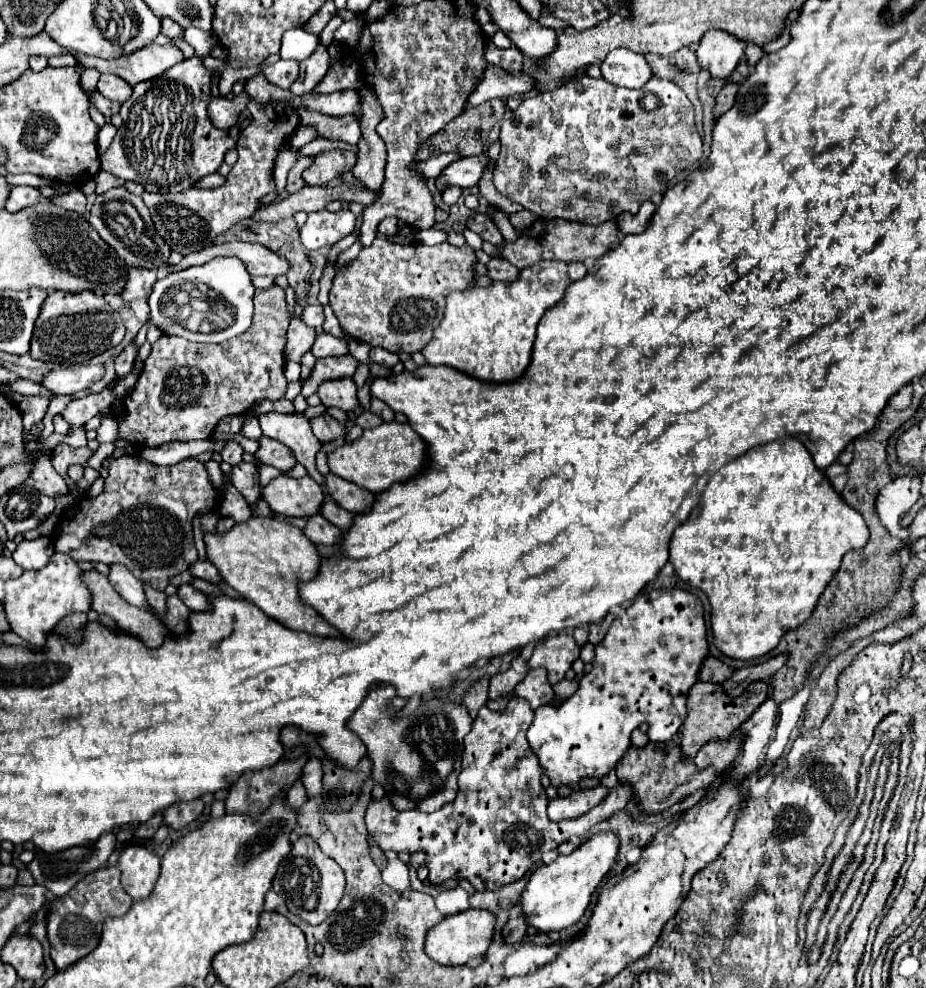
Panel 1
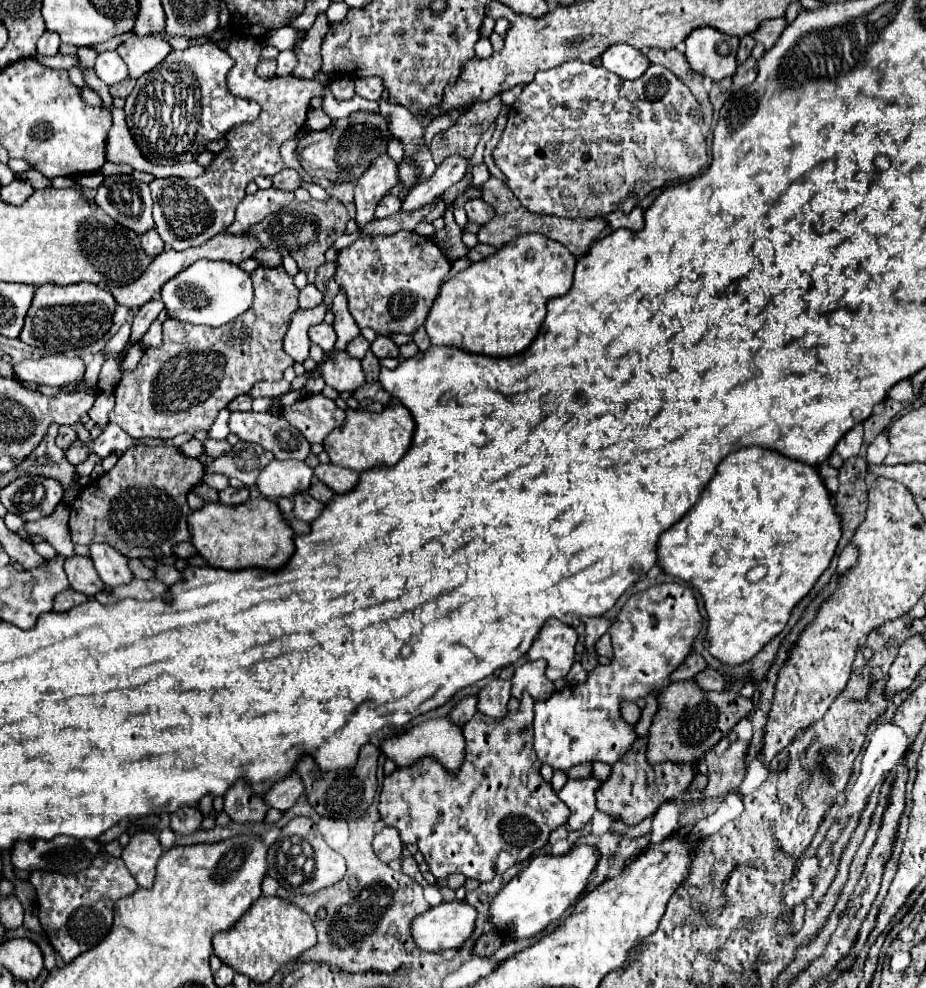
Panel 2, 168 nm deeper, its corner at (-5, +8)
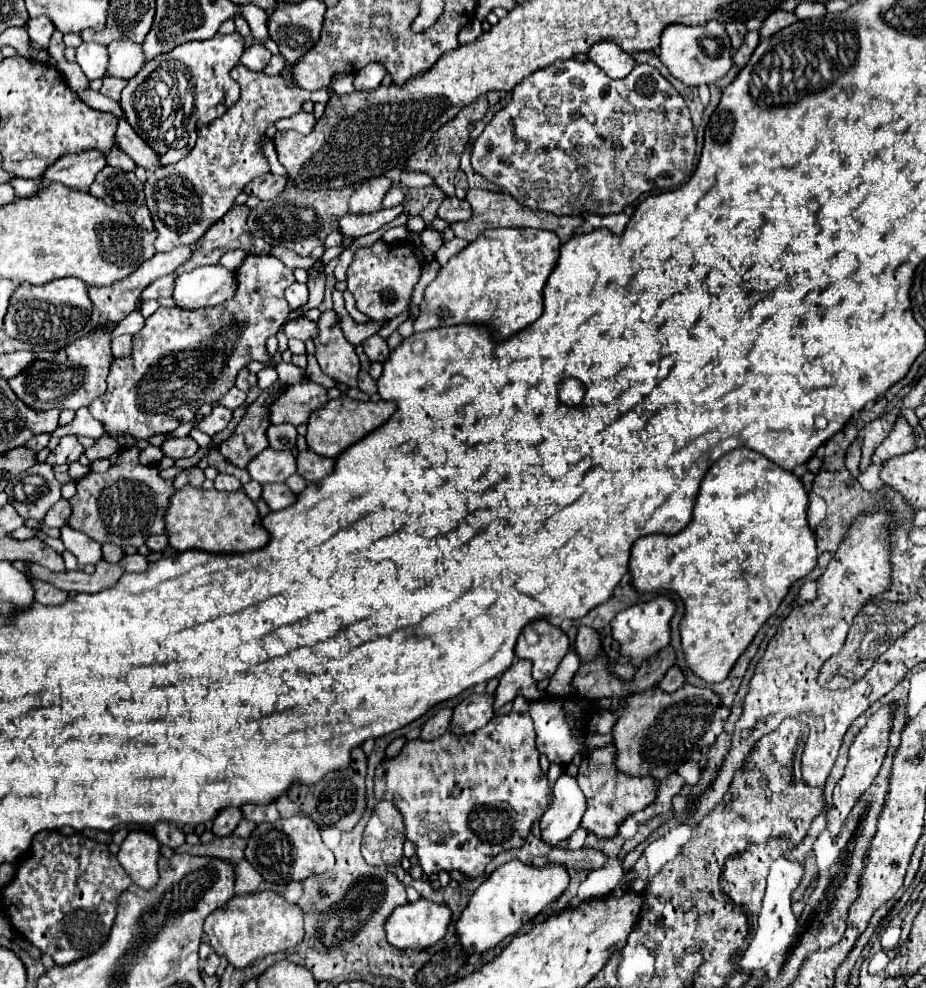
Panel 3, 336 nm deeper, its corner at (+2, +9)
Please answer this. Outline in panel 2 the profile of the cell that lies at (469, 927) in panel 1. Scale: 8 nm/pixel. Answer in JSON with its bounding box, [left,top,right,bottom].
[412,902,476,952]

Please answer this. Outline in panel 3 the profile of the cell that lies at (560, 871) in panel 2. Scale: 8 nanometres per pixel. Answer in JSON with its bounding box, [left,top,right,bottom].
[455,861,569,955]

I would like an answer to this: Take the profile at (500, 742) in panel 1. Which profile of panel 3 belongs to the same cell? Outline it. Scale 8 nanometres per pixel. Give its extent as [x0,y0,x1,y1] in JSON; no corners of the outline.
[375,697,549,879]

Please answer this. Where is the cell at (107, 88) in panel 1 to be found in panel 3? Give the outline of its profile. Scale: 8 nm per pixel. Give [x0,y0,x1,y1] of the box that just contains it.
[75,41,109,79]

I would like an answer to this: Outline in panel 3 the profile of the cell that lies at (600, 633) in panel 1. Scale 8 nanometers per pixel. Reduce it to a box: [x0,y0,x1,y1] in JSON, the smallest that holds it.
[575,627,601,661]

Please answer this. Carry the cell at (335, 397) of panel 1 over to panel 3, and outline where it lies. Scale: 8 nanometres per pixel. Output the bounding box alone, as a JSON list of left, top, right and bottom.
[313,309,361,387]

